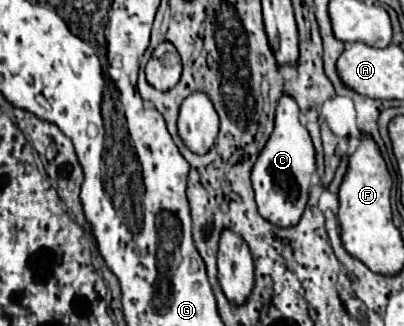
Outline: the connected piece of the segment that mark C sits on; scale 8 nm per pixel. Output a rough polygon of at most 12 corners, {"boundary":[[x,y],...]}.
{"boundary":[[285,95],[251,171],[259,215],[295,227],[315,149]]}

